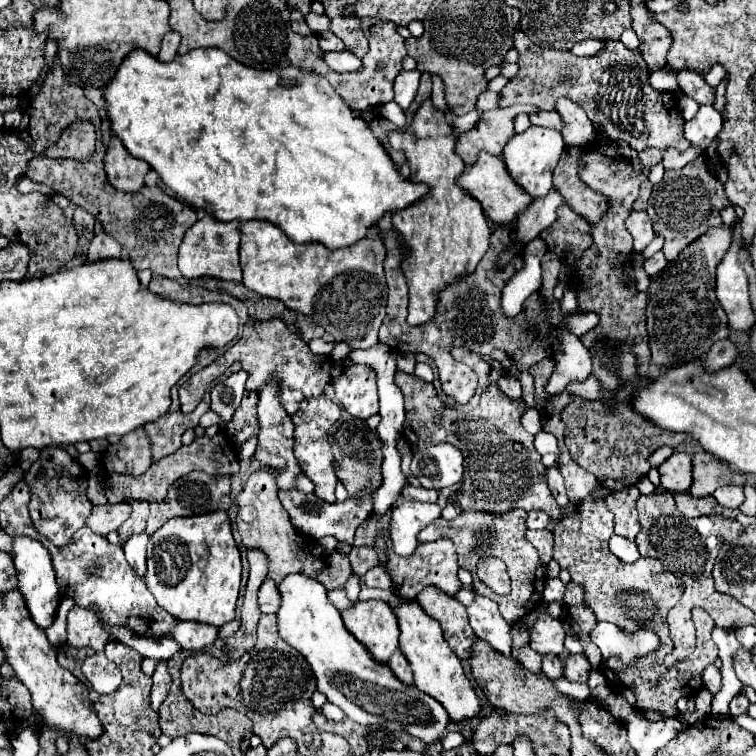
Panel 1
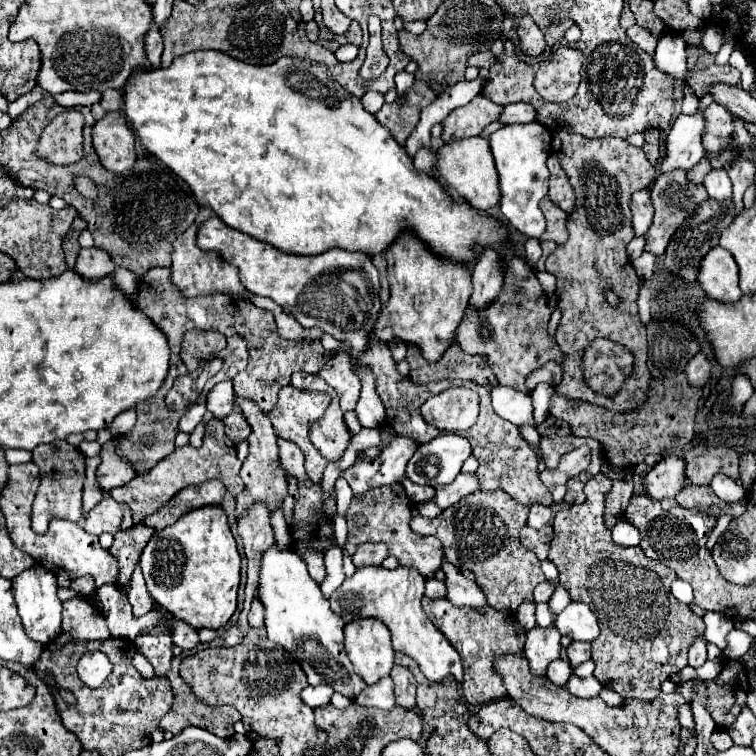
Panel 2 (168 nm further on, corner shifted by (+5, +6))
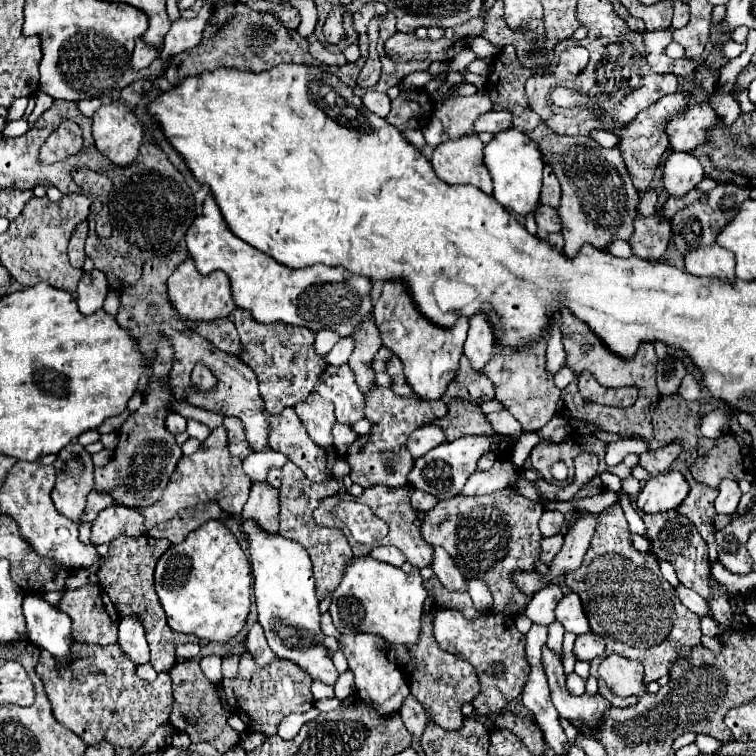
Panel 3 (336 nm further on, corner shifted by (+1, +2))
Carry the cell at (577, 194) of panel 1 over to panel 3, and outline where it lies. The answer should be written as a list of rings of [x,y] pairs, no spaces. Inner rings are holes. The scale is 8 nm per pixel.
[[[544,166],[544,186],[542,186],[542,194],[540,194],[540,202],[546,206],[556,208],[560,202],[560,182],[554,176],[550,166]]]

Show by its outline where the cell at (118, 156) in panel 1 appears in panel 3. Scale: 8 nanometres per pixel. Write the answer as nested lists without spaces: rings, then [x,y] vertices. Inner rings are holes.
[[[104,102],[92,116],[92,134],[96,148],[114,164],[126,166],[138,156],[144,128],[134,112],[118,102]]]

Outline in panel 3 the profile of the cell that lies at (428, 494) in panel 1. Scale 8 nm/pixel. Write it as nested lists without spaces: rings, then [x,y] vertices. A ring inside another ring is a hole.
[[[414,490],[414,494],[410,496],[410,502],[414,506],[414,510],[418,512],[428,512],[430,508],[436,506],[436,498],[432,494],[426,494],[426,492],[420,492],[420,490]]]

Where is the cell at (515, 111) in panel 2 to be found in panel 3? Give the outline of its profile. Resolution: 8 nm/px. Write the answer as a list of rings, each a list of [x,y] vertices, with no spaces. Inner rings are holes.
[[[486,112],[482,114],[482,118],[478,118],[472,126],[472,132],[474,134],[480,134],[480,132],[502,132],[506,128],[512,126],[512,114],[510,112]]]

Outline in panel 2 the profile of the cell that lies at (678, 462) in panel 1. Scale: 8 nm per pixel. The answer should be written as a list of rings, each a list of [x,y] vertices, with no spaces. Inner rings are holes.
[[[668,454],[666,458],[662,458],[644,476],[644,490],[648,496],[656,500],[674,498],[684,484],[686,484],[686,464],[676,454]]]

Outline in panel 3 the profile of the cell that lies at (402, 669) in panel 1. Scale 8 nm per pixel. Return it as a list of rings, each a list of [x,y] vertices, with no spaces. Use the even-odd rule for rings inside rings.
[[[406,698],[402,710],[400,710],[400,718],[404,722],[404,726],[414,734],[414,736],[422,736],[424,728],[426,728],[426,714],[422,714],[422,706],[418,706],[418,702],[414,702],[412,698]]]

